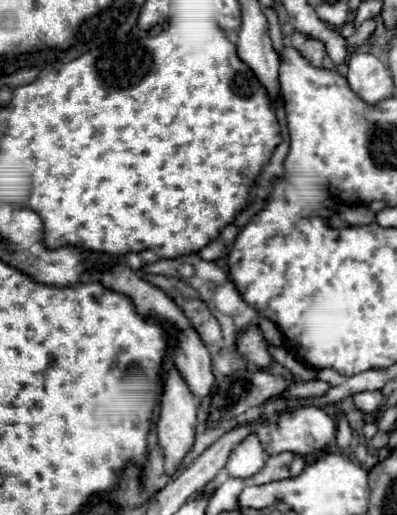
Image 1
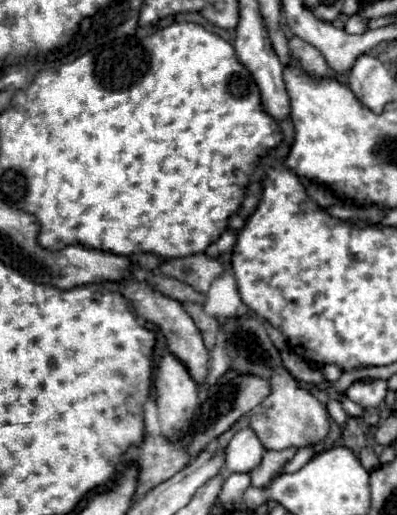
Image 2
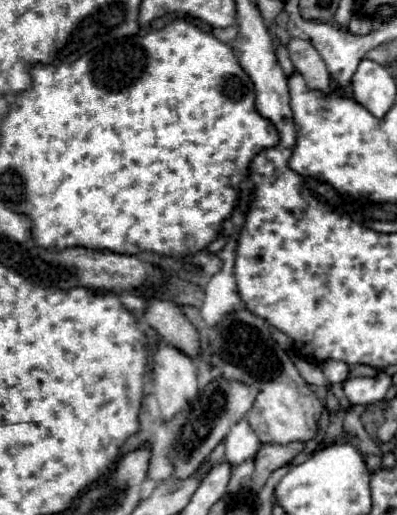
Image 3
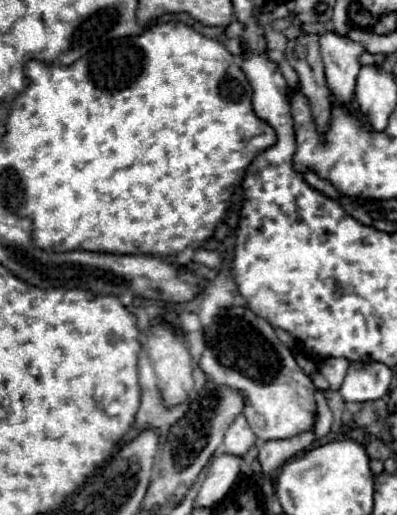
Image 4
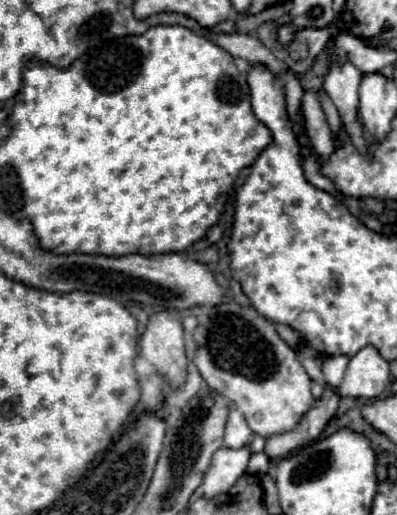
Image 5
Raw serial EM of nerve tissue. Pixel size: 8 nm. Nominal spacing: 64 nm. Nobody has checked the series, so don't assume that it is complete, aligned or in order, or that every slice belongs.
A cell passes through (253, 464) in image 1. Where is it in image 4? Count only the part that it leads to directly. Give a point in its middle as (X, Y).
(239, 439)

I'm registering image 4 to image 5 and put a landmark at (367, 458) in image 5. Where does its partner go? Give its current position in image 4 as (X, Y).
(367, 458)

